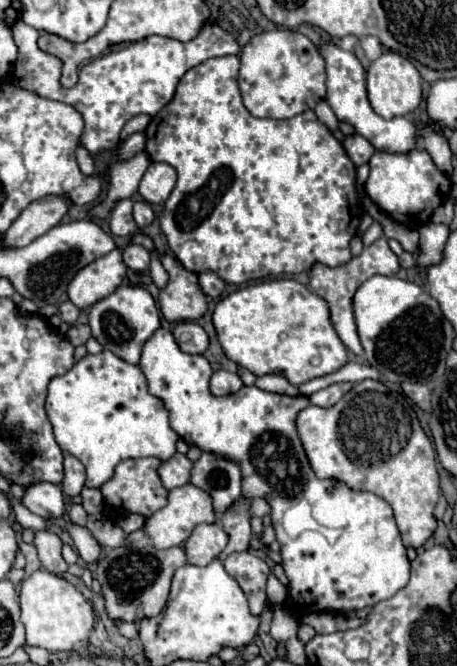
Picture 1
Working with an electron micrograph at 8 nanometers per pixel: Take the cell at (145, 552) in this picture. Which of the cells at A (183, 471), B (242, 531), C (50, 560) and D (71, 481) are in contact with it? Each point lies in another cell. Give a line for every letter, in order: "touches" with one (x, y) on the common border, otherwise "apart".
A: apart
B: apart
C: apart
D: apart

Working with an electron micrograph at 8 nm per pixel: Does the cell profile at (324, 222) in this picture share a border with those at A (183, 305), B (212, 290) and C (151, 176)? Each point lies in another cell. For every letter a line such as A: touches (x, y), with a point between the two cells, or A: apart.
A: touches (183, 265)
B: touches (215, 273)
C: touches (176, 176)

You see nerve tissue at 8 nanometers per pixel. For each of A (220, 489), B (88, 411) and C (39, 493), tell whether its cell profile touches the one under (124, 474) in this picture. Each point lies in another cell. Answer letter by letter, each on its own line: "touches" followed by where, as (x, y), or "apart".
A: apart
B: touches (126, 459)
C: apart

